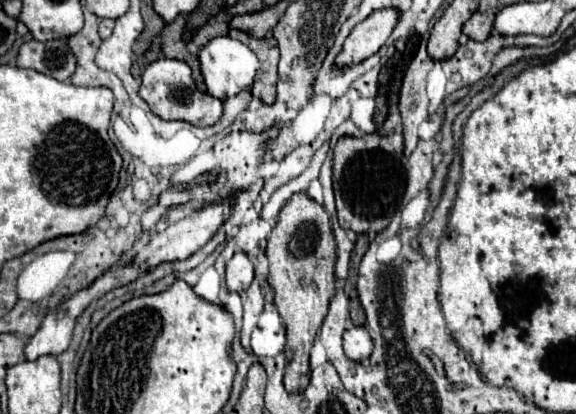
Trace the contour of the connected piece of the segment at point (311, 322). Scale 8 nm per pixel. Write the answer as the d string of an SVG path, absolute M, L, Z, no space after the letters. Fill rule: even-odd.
M294 193L278 215L278 223L268 235L266 255L270 261L268 283L276 293L276 307L286 325L286 391L300 393L310 383L308 353L314 337L328 313L330 299L334 295L334 263L336 263L336 241L330 227L326 209L310 199L306 193Z

